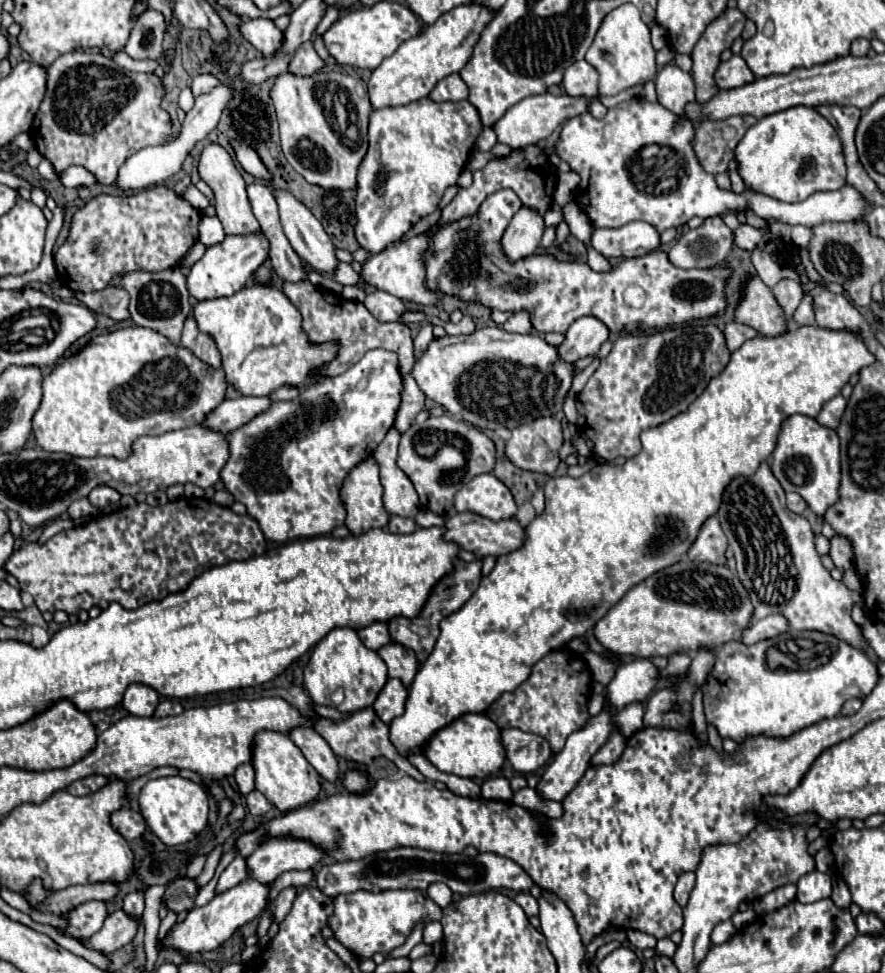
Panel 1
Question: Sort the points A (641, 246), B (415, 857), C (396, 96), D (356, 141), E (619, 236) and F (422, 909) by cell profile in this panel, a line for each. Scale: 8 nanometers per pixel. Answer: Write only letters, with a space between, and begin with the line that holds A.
A E
B
C
D
F

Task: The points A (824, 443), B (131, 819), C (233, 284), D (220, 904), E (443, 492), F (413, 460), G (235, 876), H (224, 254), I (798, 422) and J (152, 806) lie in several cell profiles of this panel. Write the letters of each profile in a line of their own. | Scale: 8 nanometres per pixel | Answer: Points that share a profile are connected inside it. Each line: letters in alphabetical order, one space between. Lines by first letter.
A I
B
C H
D
E F
G
J

